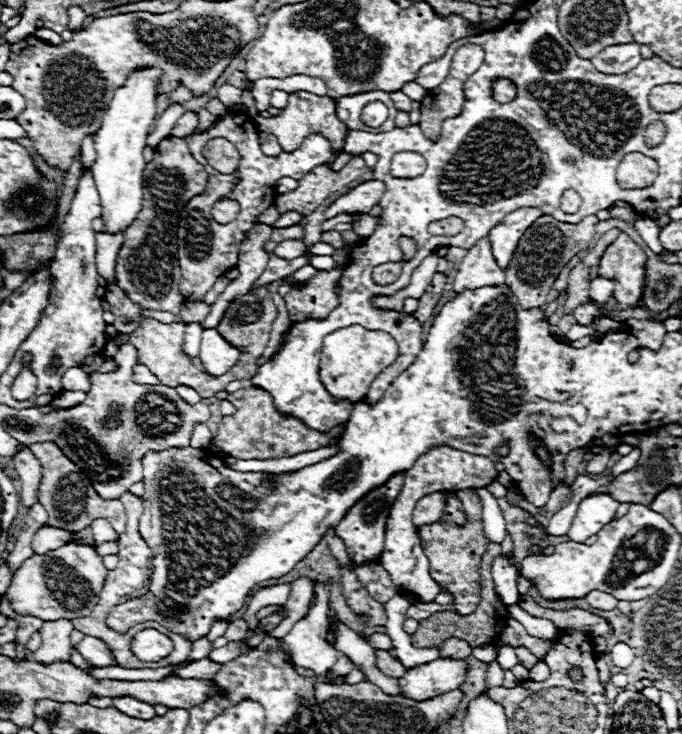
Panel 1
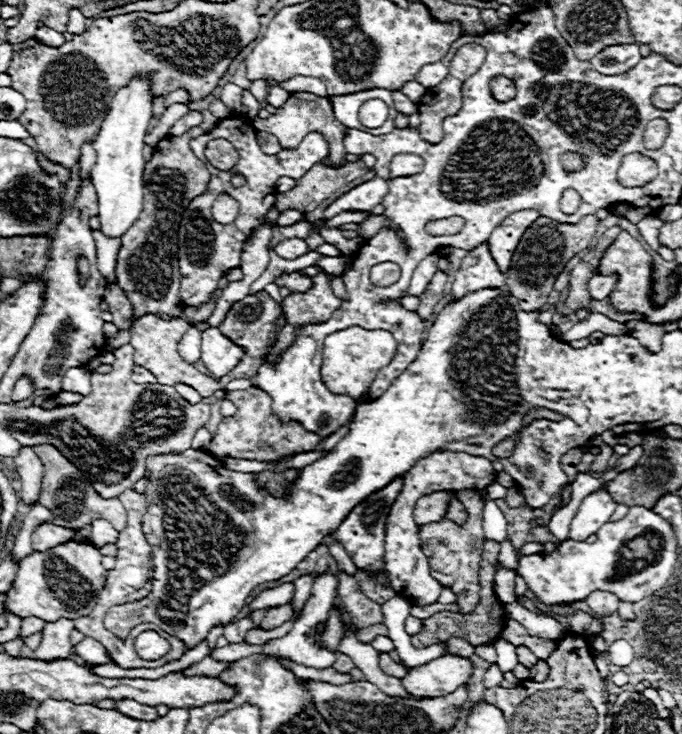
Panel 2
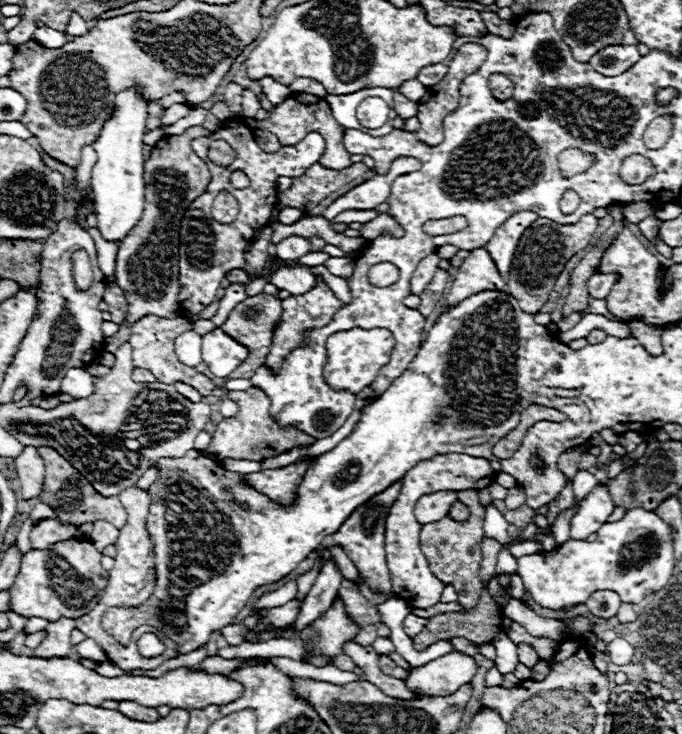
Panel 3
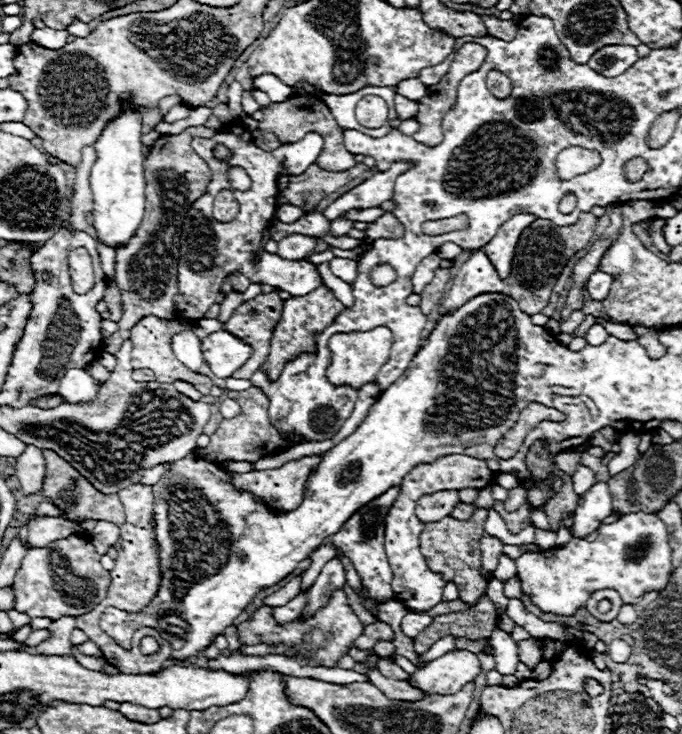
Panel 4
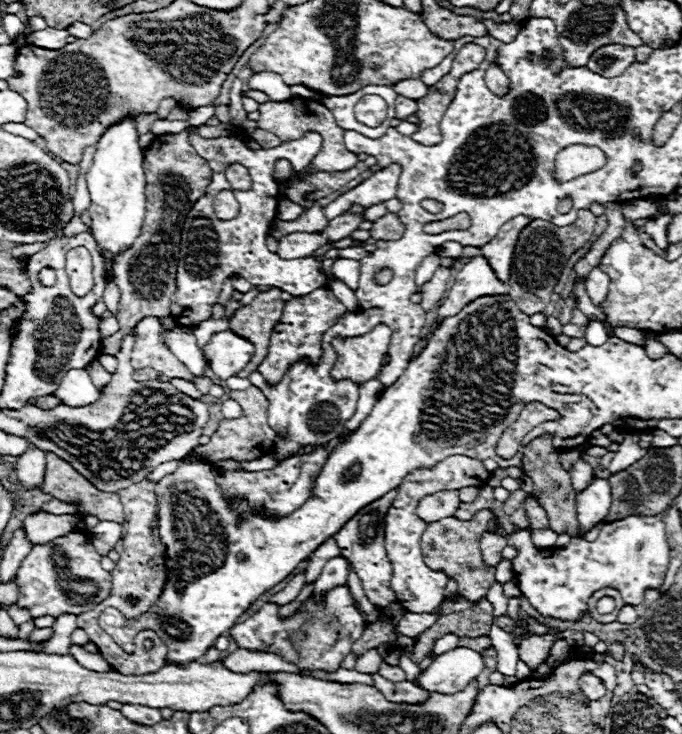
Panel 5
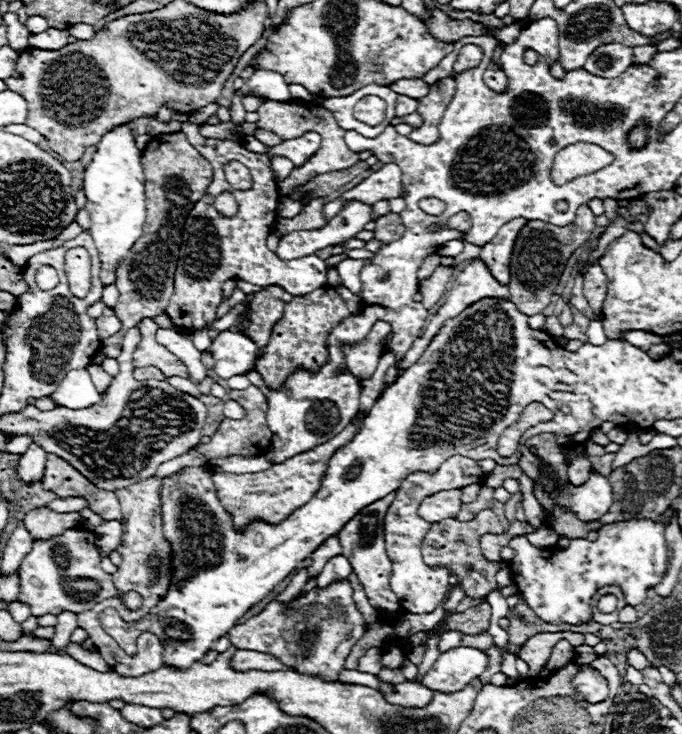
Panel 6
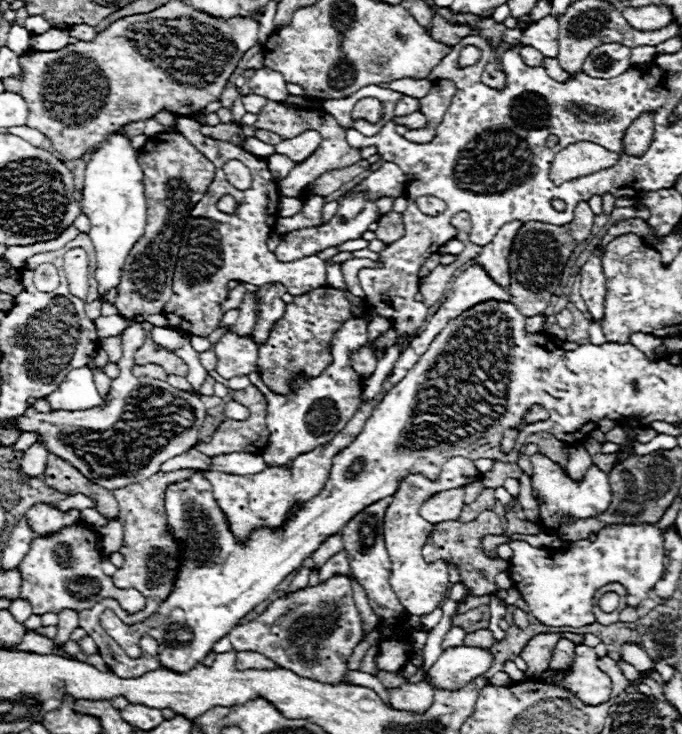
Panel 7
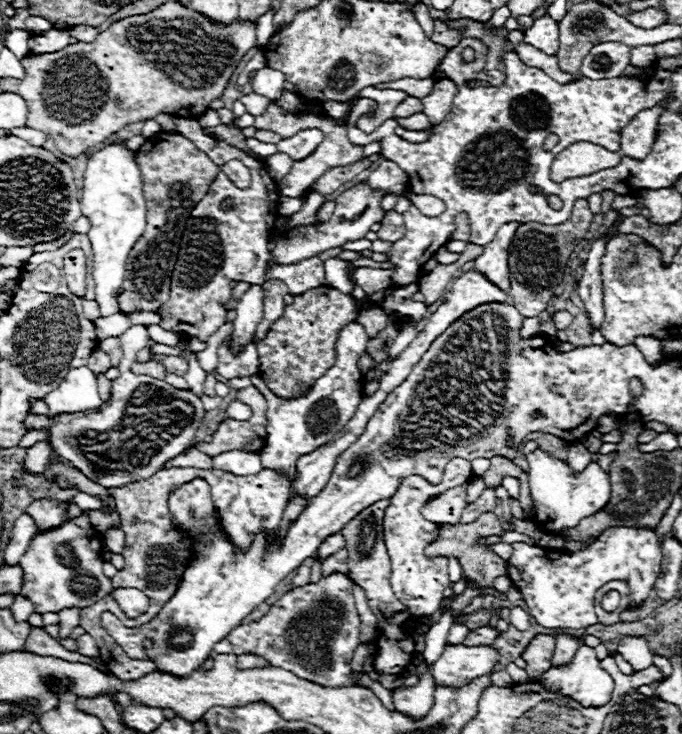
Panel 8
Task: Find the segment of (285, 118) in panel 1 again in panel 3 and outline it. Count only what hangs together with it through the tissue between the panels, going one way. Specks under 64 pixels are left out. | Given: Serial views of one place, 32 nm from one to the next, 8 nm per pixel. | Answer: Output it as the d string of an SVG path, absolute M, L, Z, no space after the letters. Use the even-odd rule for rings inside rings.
M296 92L292 94L284 104L276 106L272 110L272 116L266 116L263 120L257 120L256 129L268 130L272 134L278 136L280 144L290 146L290 144L298 144L302 140L302 136L306 136L308 132L318 132L324 136L326 140L326 150L322 160L318 160L324 168L332 168L332 170L342 170L346 166L352 164L350 154L346 152L344 144L342 144L342 136L344 136L344 128L332 118L332 110L330 106L324 102L324 98L318 98L314 94L304 94L304 92Z

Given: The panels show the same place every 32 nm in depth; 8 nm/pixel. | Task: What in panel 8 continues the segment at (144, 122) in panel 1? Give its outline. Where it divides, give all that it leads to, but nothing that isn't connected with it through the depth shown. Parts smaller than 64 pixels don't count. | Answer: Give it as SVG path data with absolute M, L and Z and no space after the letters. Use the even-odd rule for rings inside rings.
M122 142L102 148L92 154L84 172L82 186L82 214L90 220L88 240L92 244L92 278L96 282L96 302L100 306L102 316L110 316L118 312L118 296L122 292L126 260L136 244L136 240L144 234L146 226L146 200L142 194L142 178L134 160L134 152L128 152Z

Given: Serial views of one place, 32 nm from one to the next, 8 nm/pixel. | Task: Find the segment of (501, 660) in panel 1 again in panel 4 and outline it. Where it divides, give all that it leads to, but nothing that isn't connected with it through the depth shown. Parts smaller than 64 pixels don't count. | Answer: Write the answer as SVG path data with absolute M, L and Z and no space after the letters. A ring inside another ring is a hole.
M494 628L492 638L490 638L490 646L494 648L494 658L496 658L496 670L504 676L514 674L516 672L516 664L518 664L518 650L516 650L516 642L512 638L508 638L508 634L500 628Z

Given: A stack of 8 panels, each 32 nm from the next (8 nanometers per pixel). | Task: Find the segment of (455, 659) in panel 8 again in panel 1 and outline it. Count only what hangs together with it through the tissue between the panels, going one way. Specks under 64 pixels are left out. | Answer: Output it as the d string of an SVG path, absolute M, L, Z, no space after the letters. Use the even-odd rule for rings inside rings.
M438 658L428 664L406 670L398 680L406 698L426 700L456 690L466 680L468 664L464 660Z

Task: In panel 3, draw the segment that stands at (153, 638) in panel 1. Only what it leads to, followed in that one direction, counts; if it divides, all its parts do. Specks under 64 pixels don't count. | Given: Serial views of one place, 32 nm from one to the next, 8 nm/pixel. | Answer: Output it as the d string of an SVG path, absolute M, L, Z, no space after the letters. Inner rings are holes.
M144 634L140 640L138 640L138 650L142 656L146 658L152 658L152 656L158 656L164 652L164 644L154 636L154 634Z

